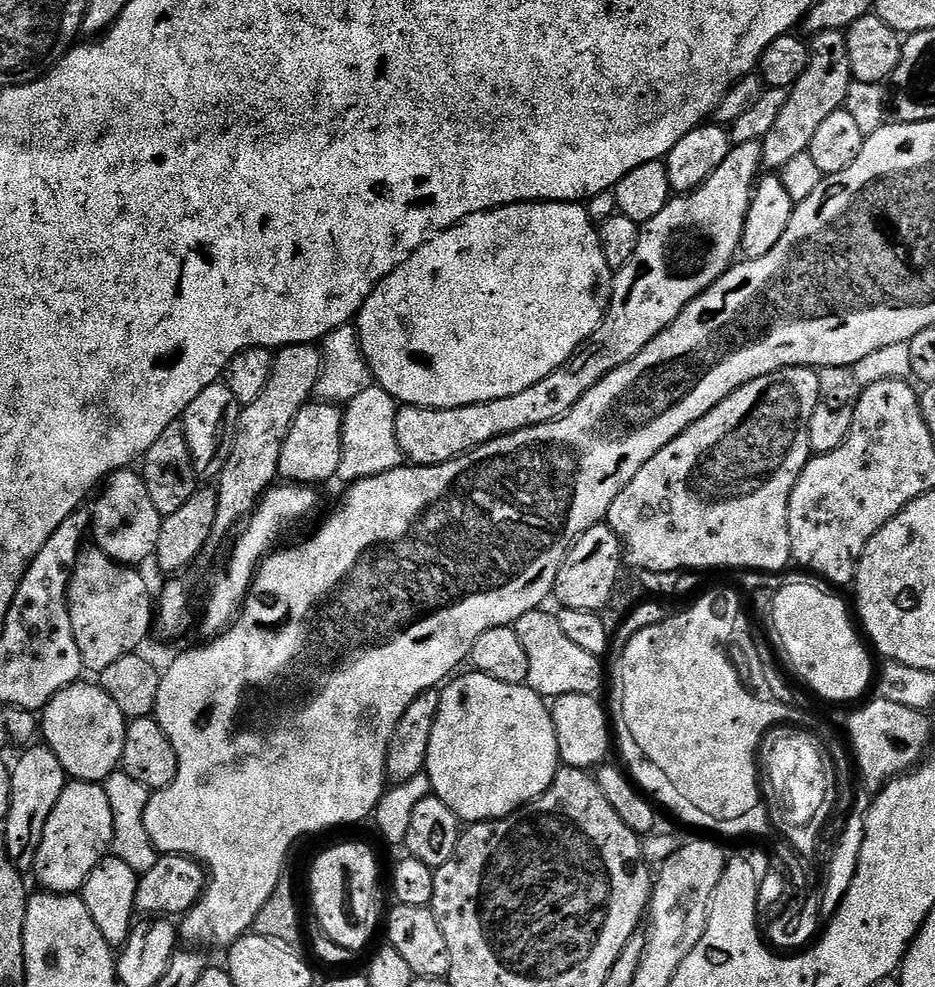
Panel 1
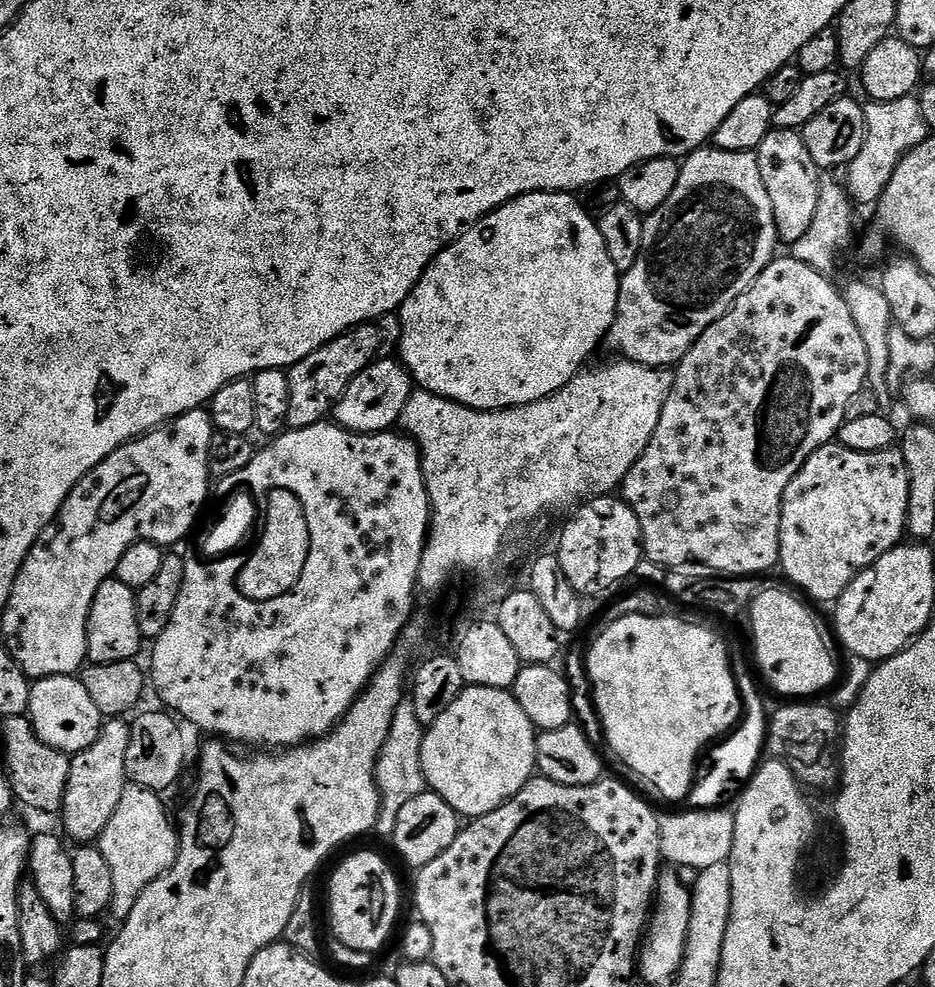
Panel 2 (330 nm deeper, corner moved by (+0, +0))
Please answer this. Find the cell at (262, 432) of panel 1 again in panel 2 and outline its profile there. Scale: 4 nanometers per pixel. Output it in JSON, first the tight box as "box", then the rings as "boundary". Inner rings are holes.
{"box":[288,323,382,428],"boundary":[[[375,323],[359,324],[349,332],[342,333],[326,346],[314,350],[302,362],[298,362],[288,372],[290,382],[290,414],[288,415],[288,428],[305,428],[311,424],[319,424],[324,416],[335,409],[337,402],[342,398],[346,386],[354,382],[354,378],[367,368],[373,360],[379,357],[382,332]]]}

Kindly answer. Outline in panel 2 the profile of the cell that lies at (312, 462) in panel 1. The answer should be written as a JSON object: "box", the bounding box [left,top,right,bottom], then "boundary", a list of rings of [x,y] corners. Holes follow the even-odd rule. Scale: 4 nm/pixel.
{"box":[334,358,413,432],"boundary":[[[377,358],[359,372],[354,382],[346,386],[342,398],[334,409],[335,423],[348,432],[386,432],[395,429],[413,391],[412,376],[399,359]]]}

